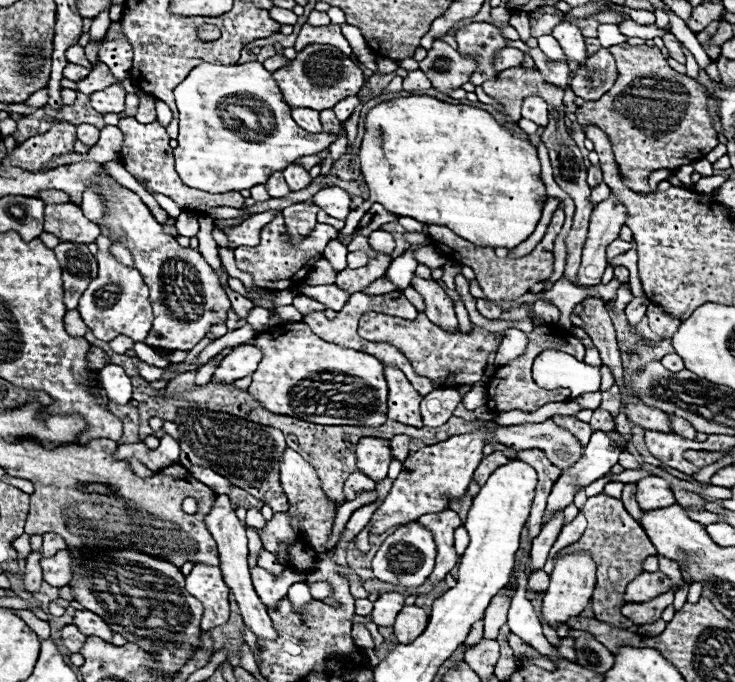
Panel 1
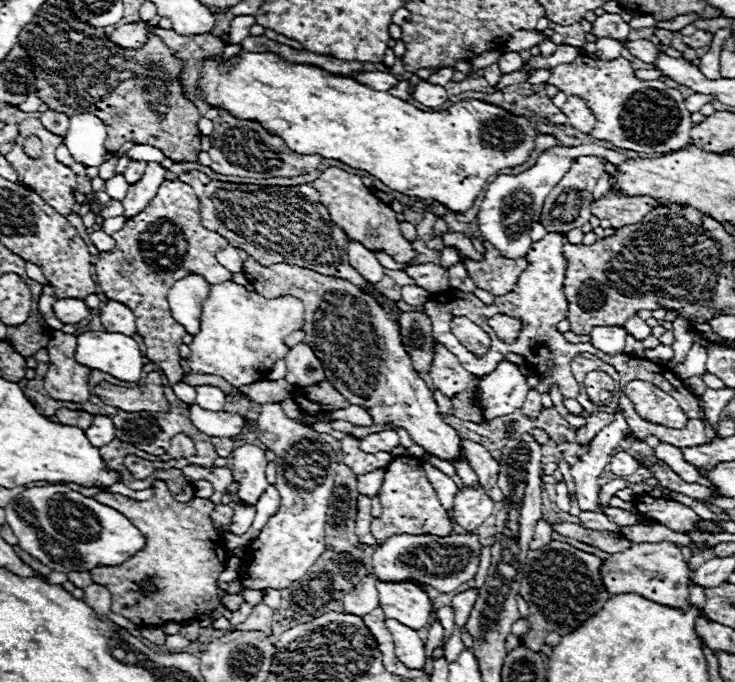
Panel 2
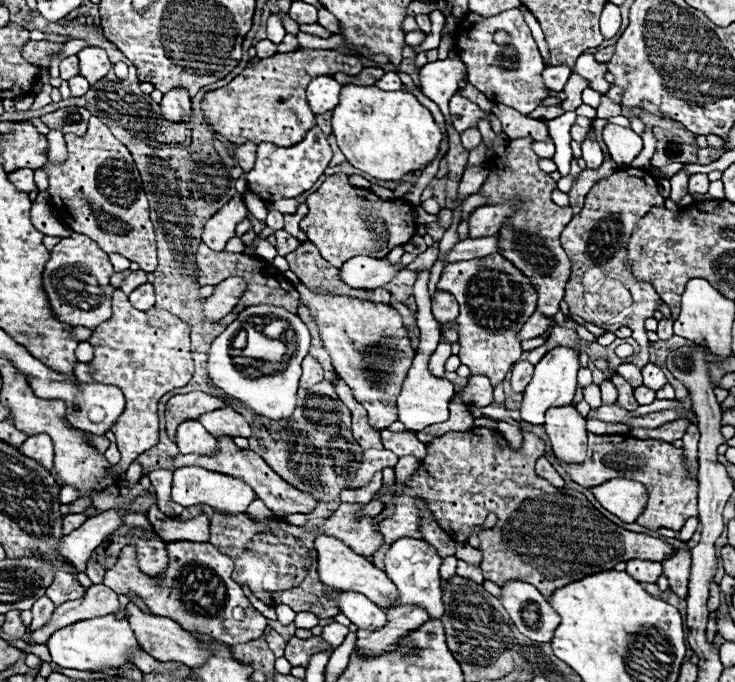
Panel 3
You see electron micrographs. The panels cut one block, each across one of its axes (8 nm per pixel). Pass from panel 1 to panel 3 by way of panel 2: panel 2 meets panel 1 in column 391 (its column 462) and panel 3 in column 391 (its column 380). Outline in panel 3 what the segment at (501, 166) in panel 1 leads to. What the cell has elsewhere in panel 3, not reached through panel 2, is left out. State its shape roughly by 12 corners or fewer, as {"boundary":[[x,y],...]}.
{"boundary":[[348,84],[332,110],[346,160],[400,182],[444,132],[412,94]]}

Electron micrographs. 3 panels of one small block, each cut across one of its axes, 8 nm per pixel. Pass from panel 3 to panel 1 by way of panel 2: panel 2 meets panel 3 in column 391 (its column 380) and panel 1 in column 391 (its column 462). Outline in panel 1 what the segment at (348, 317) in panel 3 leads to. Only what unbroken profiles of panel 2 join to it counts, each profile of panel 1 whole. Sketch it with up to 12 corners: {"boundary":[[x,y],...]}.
{"boundary":[[362,438],[356,466],[374,482],[388,474],[390,442]]}

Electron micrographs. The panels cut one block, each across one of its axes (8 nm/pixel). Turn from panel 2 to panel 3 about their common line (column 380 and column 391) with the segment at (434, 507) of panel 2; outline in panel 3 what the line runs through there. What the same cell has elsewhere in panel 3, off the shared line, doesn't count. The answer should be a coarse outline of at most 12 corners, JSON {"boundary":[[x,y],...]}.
{"boundary":[[498,430],[430,440],[372,498],[386,544],[484,534],[484,578],[554,590],[674,544],[624,530],[534,474],[544,442]]}

